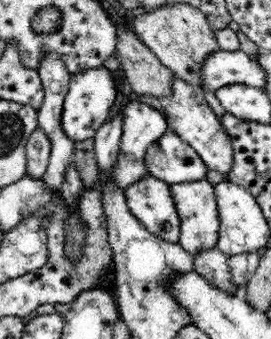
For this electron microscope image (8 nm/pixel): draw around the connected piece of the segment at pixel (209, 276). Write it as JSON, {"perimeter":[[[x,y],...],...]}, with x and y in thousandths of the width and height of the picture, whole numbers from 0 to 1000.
{"perimeter":[[[808,732],[764,735],[712,755],[716,796],[771,829],[786,847],[823,855],[830,864],[889,867],[878,838],[860,829],[845,799],[841,752]]]}

